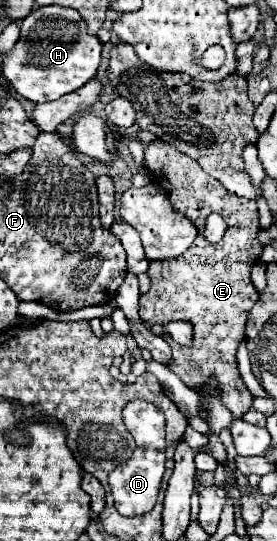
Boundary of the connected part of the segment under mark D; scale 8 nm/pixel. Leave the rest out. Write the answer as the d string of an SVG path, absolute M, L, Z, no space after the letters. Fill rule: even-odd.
M131 400L123 410L123 422L127 430L133 434L137 448L131 460L117 466L109 474L109 486L111 486L111 494L119 514L139 516L139 514L145 514L147 510L153 510L159 496L161 480L165 474L165 416L151 402Z

